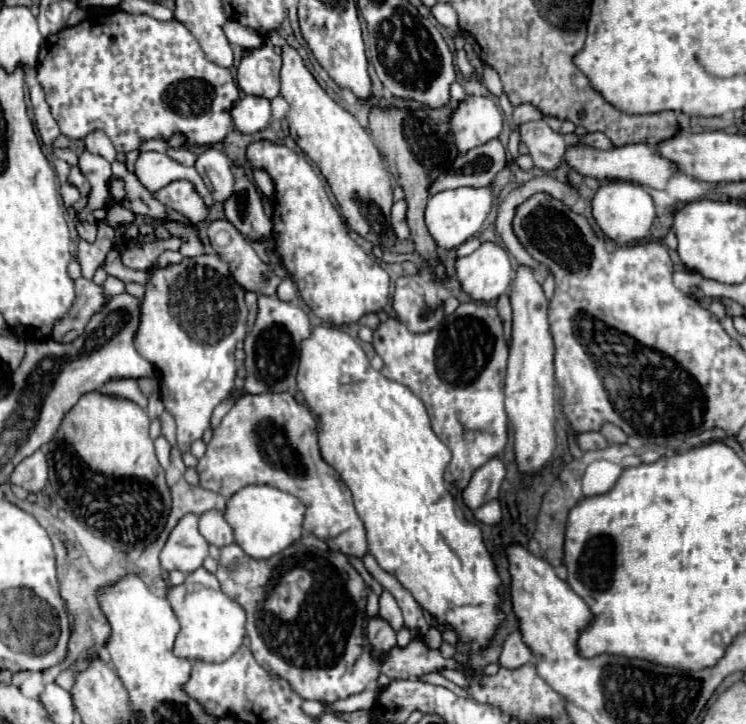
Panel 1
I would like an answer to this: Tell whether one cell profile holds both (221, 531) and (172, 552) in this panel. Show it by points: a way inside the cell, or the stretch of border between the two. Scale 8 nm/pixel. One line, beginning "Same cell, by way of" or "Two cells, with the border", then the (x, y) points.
Two cells, with the border (199, 517), (198, 527), (200, 535), (203, 536), (203, 538), (207, 540), (207, 542), (210, 545)

